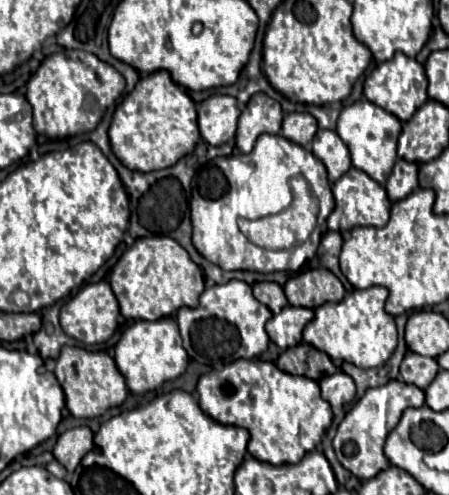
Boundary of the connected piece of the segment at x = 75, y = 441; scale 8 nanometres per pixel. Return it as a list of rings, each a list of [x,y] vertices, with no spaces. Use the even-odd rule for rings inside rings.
[[[74,427],[64,431],[54,447],[54,457],[72,473],[80,459],[90,451],[92,443],[92,431],[88,427]]]

